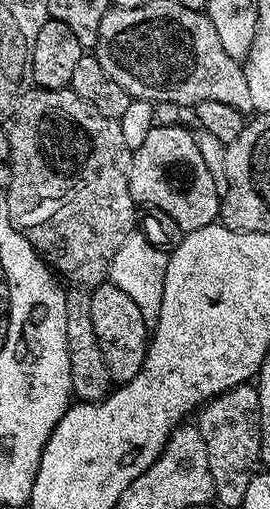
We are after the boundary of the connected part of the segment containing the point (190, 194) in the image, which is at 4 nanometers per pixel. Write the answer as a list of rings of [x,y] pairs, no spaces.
[[[185,125],[153,126],[143,140],[143,145],[132,148],[129,192],[134,203],[142,208],[154,207],[155,210],[162,211],[181,233],[216,223],[221,214],[222,196],[216,192],[214,178],[195,145],[193,131],[185,128]]]

